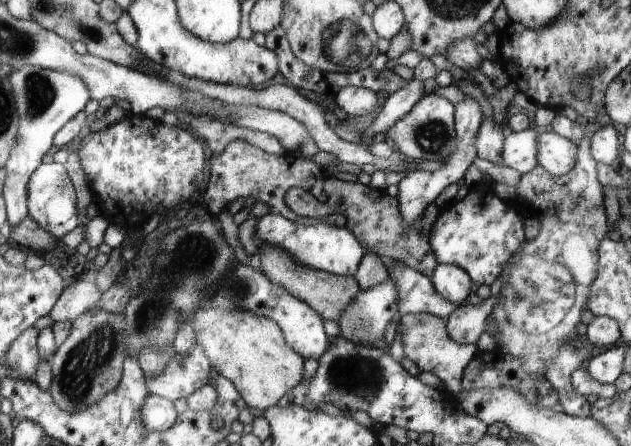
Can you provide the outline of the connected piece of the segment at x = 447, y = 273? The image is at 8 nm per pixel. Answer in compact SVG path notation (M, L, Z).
M438 263L438 268L429 277L436 291L455 305L465 302L469 292L473 292L470 275L461 267Z

